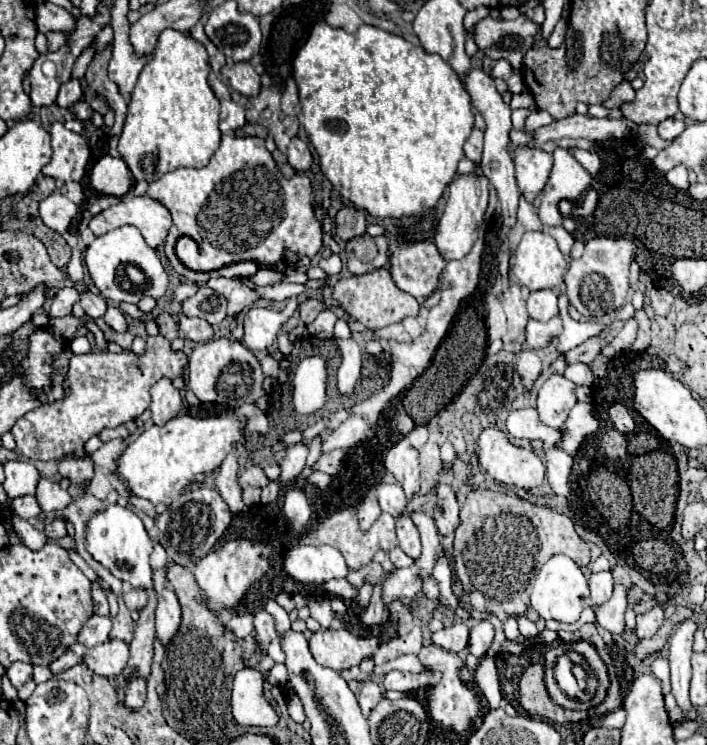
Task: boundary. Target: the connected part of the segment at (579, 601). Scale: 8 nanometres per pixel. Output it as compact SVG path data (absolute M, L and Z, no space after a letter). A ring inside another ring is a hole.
M552 556L538 572L534 588L532 588L532 608L544 618L544 620L556 620L556 622L564 622L564 624L572 624L580 618L580 612L588 606L592 606L590 602L590 590L588 590L588 582L582 574L582 570L576 566L576 562L572 562L568 556Z

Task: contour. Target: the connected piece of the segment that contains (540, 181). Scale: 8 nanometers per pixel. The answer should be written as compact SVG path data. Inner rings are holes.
M516 148L514 152L516 164L516 182L522 196L532 202L544 188L550 170L552 170L552 154L544 154L532 148Z

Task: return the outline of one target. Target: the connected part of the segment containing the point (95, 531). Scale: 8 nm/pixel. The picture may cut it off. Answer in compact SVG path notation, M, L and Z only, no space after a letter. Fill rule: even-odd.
M110 504L108 508L90 516L86 524L86 550L92 554L96 562L100 562L110 574L116 578L130 582L134 588L150 588L152 586L152 568L150 554L154 542L150 540L144 522L126 506Z

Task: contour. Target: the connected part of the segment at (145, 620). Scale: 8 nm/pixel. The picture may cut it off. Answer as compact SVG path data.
M154 590L148 592L148 604L139 611L134 640L130 642L130 660L120 676L114 680L114 688L118 694L118 704L124 702L124 690L132 676L148 680L150 666L152 666L152 654L154 654L155 632L155 610L157 596Z

